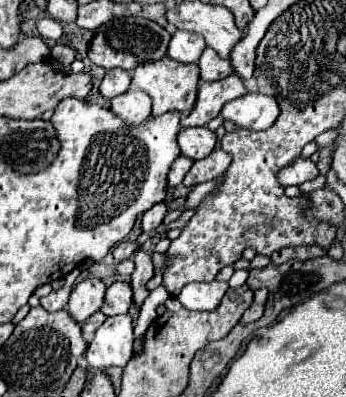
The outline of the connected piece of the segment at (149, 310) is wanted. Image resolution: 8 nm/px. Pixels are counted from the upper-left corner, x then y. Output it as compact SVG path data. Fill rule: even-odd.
M164 286L157 287L157 293L150 293L148 298L144 301L139 312L139 316L134 328L134 335L136 339L142 338L150 327L150 324L156 320L157 307L164 304L165 301L170 297L170 294L164 288Z

